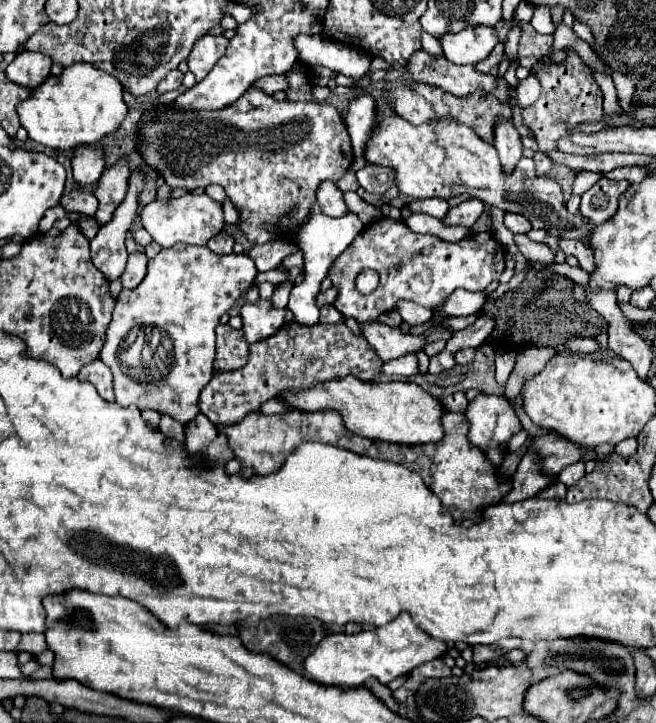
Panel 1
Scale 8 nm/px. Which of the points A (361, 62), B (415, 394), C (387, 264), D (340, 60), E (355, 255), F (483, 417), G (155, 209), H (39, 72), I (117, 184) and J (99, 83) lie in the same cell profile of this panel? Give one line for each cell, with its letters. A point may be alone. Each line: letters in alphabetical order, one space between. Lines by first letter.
A D
B
C E
F
G
H
I
J

